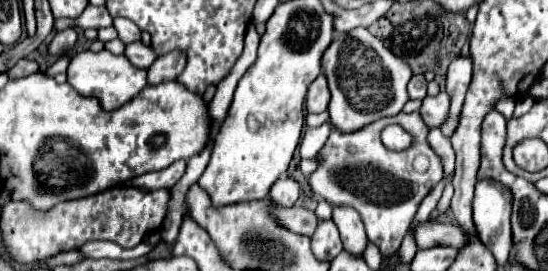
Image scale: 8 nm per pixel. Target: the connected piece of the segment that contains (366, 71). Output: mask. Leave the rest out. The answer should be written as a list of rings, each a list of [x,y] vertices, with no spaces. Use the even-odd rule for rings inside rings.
[[[355,28],[335,36],[321,58],[321,66],[331,90],[331,124],[335,124],[341,132],[355,132],[355,128],[361,128],[363,124],[399,114],[407,102],[411,68],[407,68],[399,56],[391,56],[387,46],[367,28]]]

